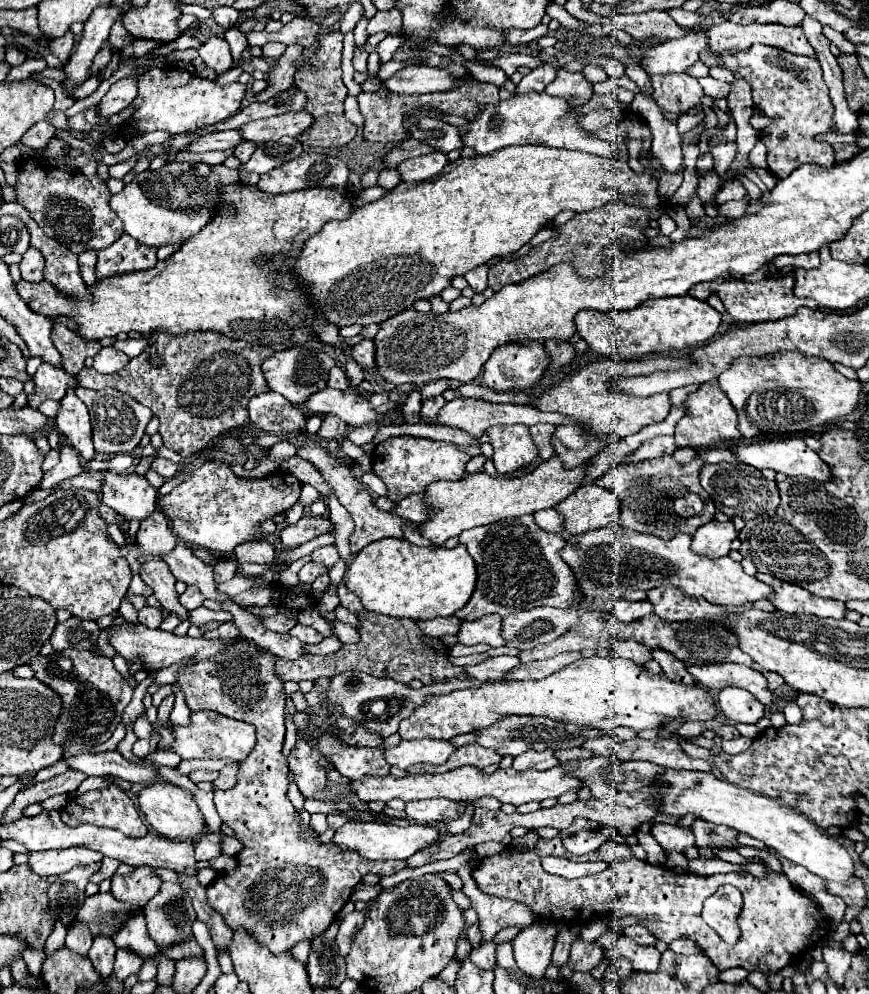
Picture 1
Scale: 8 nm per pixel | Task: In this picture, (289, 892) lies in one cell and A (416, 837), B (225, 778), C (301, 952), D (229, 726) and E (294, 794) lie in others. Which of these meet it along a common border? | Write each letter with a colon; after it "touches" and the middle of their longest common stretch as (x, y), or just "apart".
A: touches (365, 857)
B: touches (234, 783)
C: touches (303, 940)
D: touches (233, 718)
E: touches (288, 797)

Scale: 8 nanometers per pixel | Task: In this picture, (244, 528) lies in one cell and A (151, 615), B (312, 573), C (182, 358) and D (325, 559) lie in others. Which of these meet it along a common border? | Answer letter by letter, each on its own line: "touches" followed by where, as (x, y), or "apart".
A: apart
B: apart
C: touches (198, 453)
D: apart

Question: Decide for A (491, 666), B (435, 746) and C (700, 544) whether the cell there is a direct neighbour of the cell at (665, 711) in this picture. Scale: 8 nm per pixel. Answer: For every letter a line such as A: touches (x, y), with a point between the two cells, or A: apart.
A: touches (496, 681)
B: touches (425, 737)
C: apart

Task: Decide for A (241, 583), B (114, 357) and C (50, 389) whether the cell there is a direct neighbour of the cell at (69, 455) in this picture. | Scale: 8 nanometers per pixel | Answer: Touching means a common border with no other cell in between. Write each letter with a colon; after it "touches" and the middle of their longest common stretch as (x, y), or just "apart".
A: apart
B: apart
C: apart

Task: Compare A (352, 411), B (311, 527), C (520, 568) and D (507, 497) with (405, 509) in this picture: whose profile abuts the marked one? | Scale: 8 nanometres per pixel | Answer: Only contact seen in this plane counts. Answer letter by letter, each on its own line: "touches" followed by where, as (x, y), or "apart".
A: apart
B: apart
C: apart
D: touches (427, 507)

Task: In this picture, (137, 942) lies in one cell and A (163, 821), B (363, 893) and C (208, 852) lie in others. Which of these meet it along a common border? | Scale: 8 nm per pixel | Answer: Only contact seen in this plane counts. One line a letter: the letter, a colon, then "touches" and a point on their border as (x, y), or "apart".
A: apart
B: apart
C: apart

